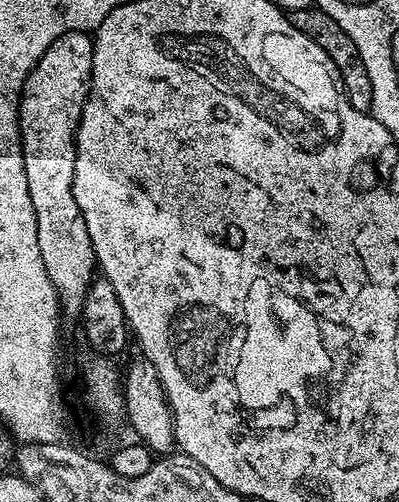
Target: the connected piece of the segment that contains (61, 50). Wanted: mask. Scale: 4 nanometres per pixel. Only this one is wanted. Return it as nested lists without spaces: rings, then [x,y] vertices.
[[[89,31],[60,34],[44,58],[28,74],[22,87],[20,119],[22,153],[36,210],[40,252],[67,313],[81,313],[82,303],[96,278],[96,257],[84,214],[74,197],[74,171],[78,153],[78,124],[90,97],[94,38]]]

